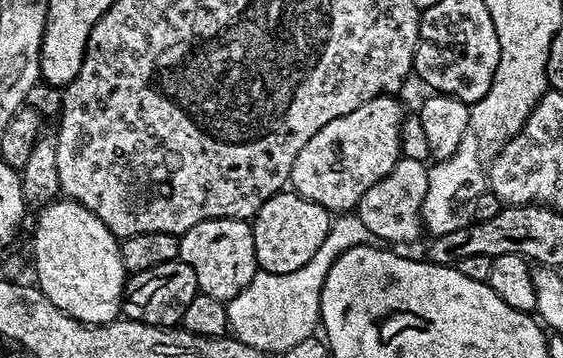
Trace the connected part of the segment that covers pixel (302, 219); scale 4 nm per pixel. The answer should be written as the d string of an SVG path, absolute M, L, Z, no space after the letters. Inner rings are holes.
M293 192L273 194L252 219L257 269L267 274L283 274L304 268L316 256L316 248L324 244L331 221L331 211L312 200Z

